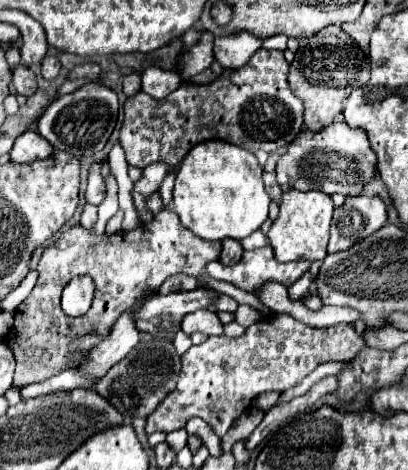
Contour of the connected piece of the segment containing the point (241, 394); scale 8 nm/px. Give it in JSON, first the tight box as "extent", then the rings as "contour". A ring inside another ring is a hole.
{"extent":[146,314,364,436],"contour":[[[272,314],[266,316],[252,326],[246,328],[246,332],[238,338],[228,336],[210,336],[204,344],[192,346],[188,352],[182,354],[182,370],[178,376],[178,384],[174,392],[168,392],[162,404],[146,418],[146,434],[152,432],[174,432],[186,426],[186,422],[194,416],[202,418],[216,436],[224,436],[228,428],[234,424],[234,420],[250,406],[250,402],[268,390],[284,392],[298,382],[302,382],[318,364],[330,362],[330,360],[350,360],[364,348],[364,338],[356,334],[352,324],[336,324],[330,328],[310,328],[300,322],[294,322],[286,314]]]}

